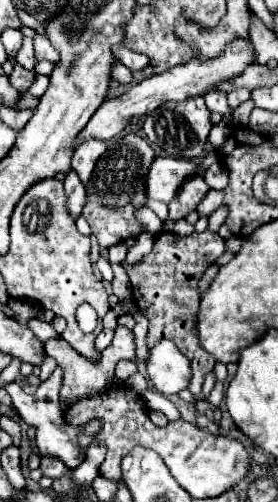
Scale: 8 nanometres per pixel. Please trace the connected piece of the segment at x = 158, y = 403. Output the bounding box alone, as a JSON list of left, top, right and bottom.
[141,389,179,421]

